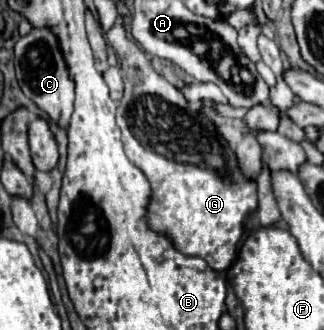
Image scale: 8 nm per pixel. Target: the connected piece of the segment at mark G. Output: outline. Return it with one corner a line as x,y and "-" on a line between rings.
117,16
113,28
105,36
121,58
121,74
125,80
125,96
117,108
117,126
123,132
125,154
147,176
153,188
151,204
147,208
149,226
155,232
171,236
175,248
183,254
199,256
207,260
215,272
225,272
237,256
237,244
245,234
245,220
259,206
257,182
239,168
235,150
217,132
215,124
201,110
193,108
173,84
159,76
139,44
135,44
133,38
127,38
123,16

